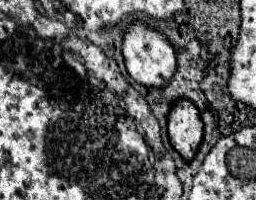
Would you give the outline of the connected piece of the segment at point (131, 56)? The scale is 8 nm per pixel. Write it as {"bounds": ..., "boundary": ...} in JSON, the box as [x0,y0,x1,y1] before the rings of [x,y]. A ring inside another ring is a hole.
{"bounds":[122,23,176,89],"boundary":[[[134,23],[126,31],[122,53],[124,53],[124,59],[126,59],[128,75],[136,83],[140,83],[140,85],[144,85],[148,89],[164,89],[172,81],[172,77],[176,73],[176,55],[174,55],[172,45],[168,43],[168,39],[164,35],[160,35],[158,31],[146,29],[142,23]]]}

